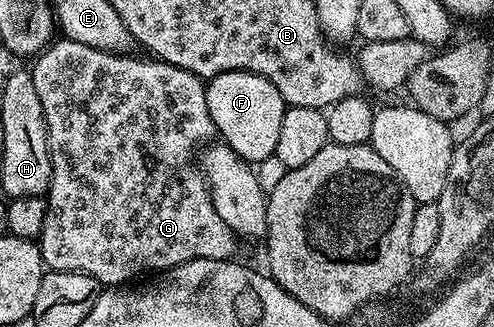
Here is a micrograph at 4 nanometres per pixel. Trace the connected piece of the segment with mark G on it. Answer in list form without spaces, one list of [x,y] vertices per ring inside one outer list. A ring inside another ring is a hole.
[[[57,39],[50,43],[42,53],[37,54],[31,65],[31,72],[35,79],[35,91],[39,91],[39,103],[43,103],[43,115],[51,155],[51,183],[47,194],[49,206],[47,207],[47,219],[43,221],[43,231],[39,238],[41,259],[46,270],[54,273],[71,271],[91,275],[101,287],[121,287],[132,282],[129,280],[139,276],[140,273],[153,275],[158,271],[179,267],[191,259],[227,261],[236,254],[233,252],[239,244],[238,238],[229,230],[227,223],[219,219],[219,211],[215,211],[215,203],[209,194],[208,185],[205,184],[205,175],[195,160],[198,150],[206,143],[212,142],[217,132],[215,123],[211,119],[211,111],[207,111],[206,82],[196,77],[191,71],[183,71],[165,61],[150,59],[145,55],[133,56],[129,53],[108,53],[95,47],[87,47],[87,43]]]

